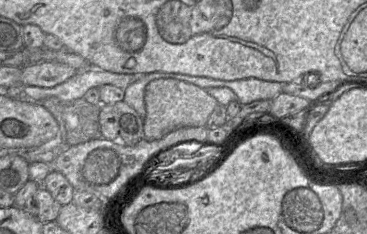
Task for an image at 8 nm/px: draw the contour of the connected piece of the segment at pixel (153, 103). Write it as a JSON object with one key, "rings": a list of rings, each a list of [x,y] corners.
{"rings":[[[174,78],[151,81],[145,88],[144,139],[153,141],[181,127],[205,127],[218,101],[206,89]]]}

